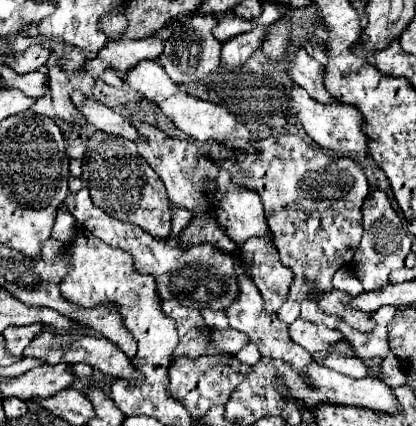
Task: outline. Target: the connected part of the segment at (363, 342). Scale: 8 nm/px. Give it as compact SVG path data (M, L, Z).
M384 306L380 310L376 310L372 316L376 320L376 328L374 332L358 332L354 328L350 328L348 324L340 324L338 330L344 334L344 338L352 344L356 356L360 360L364 360L364 366L368 368L368 374L376 380L382 380L382 362L384 356L390 352L388 348L388 332L386 332L386 324L388 320L396 314L396 308L392 306Z

